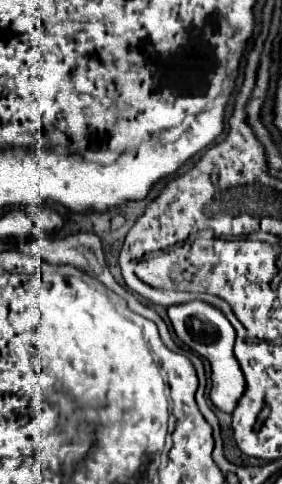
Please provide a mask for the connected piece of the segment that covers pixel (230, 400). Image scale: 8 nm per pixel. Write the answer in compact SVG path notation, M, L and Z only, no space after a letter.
M190 301L190 303L182 303L182 305L174 305L168 309L168 317L172 321L172 327L178 335L178 339L182 343L186 343L194 353L202 355L204 359L210 361L212 367L212 391L210 391L210 399L212 403L224 411L224 413L232 413L238 405L238 399L242 397L244 389L246 389L246 381L242 375L242 369L234 357L234 339L236 339L236 331L230 325L230 321L222 315L220 309L202 303L202 301Z

